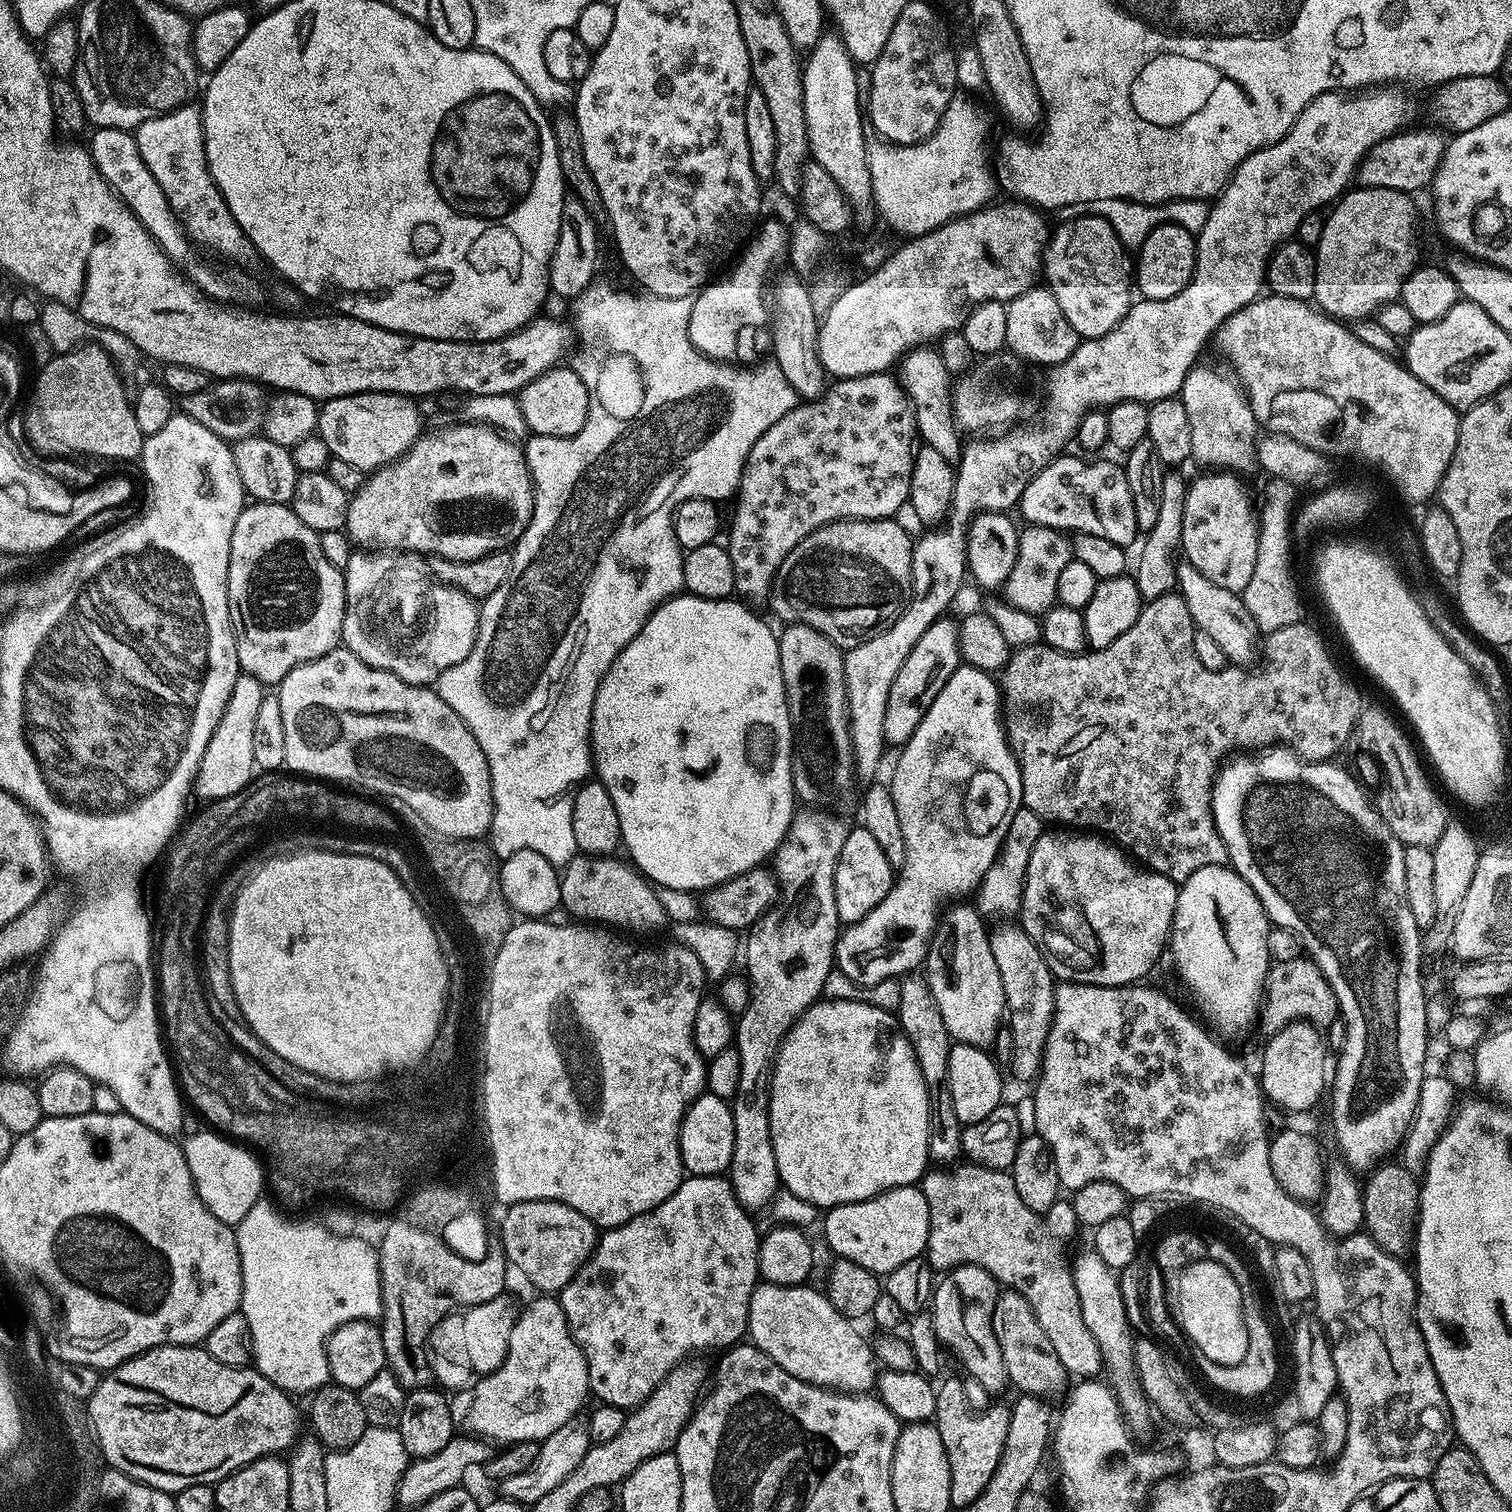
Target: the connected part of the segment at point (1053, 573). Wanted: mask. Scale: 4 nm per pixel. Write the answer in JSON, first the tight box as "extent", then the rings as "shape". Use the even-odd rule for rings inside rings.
{"extent":[1002,524,1074,614],"shape":[[[1028,524],[1019,529],[1020,541],[1014,568],[1002,585],[1002,596],[1018,610],[1043,614],[1057,603],[1058,574],[1066,562],[1074,559],[1069,537],[1063,531],[1041,524]],[[1065,536],[1065,537],[1064,537]],[[1004,592],[1004,593],[1003,593]]]}

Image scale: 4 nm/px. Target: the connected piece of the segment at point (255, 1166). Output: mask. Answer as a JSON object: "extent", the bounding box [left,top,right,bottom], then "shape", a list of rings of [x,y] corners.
{"extent":[183,1131,266,1226],"shape":[[[207,1131],[198,1132],[186,1142],[183,1141],[186,1164],[194,1179],[195,1190],[206,1208],[219,1221],[235,1226],[250,1212],[250,1207],[261,1199],[266,1184],[264,1168],[247,1147],[215,1131]]]}

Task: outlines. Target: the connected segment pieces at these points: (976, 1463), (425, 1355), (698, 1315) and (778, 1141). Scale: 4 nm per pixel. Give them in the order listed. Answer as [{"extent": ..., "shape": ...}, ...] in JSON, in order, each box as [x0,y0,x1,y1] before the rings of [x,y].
[{"extent":[934,1380,1009,1510],"shape":[[[944,1380],[938,1384],[936,1391],[936,1413],[934,1423],[938,1434],[942,1434],[942,1446],[946,1446],[946,1458],[950,1462],[950,1502],[953,1509],[963,1510],[970,1506],[986,1490],[986,1482],[994,1478],[994,1470],[998,1470],[998,1462],[1002,1458],[1002,1446],[1006,1442],[1009,1409],[989,1406],[983,1412],[973,1412],[968,1408],[963,1396],[964,1380]]]},{"extent":[378,1228,510,1390],"shape":[[[387,1228],[383,1229],[387,1234],[388,1240],[379,1237],[378,1240],[378,1255],[380,1257],[380,1303],[382,1305],[382,1321],[379,1325],[380,1337],[382,1338],[382,1346],[384,1347],[384,1359],[386,1361],[387,1371],[393,1372],[398,1378],[398,1382],[405,1390],[415,1390],[417,1388],[427,1388],[433,1383],[434,1377],[432,1373],[432,1362],[429,1357],[429,1336],[432,1328],[444,1320],[444,1317],[453,1310],[469,1309],[472,1305],[486,1302],[488,1299],[494,1298],[496,1295],[503,1293],[506,1286],[504,1286],[504,1279],[510,1273],[510,1265],[503,1253],[503,1251],[496,1250],[491,1253],[490,1258],[484,1262],[477,1262],[476,1268],[472,1268],[472,1264],[464,1264],[464,1260],[456,1260],[456,1256],[452,1256],[452,1252],[444,1252],[444,1248],[440,1248],[440,1244],[436,1244],[436,1240],[428,1240],[428,1236],[420,1236],[420,1232],[404,1232],[404,1228]]]},{"extent":[558,1175,761,1410],"shape":[[[727,1175],[719,1176],[688,1176],[654,1210],[642,1214],[638,1218],[630,1218],[617,1228],[609,1228],[596,1241],[596,1248],[592,1256],[574,1274],[574,1278],[565,1288],[561,1288],[558,1299],[562,1310],[566,1314],[566,1322],[570,1334],[582,1350],[588,1363],[588,1386],[593,1397],[597,1396],[600,1404],[613,1404],[625,1410],[637,1408],[644,1399],[666,1378],[669,1371],[685,1359],[687,1352],[700,1352],[703,1348],[727,1349],[735,1345],[747,1333],[748,1311],[750,1298],[760,1280],[760,1242],[761,1233],[756,1233],[756,1224],[751,1220],[749,1209],[738,1202],[732,1189],[731,1179]]]},{"extent":[768,998,930,1210],"shape":[[[821,998],[817,1000],[816,1003],[811,1004],[810,1007],[796,1019],[795,1024],[792,1025],[792,1029],[784,1035],[784,1041],[780,1043],[780,1049],[776,1055],[776,1063],[772,1065],[772,1084],[768,1088],[768,1109],[770,1110],[770,1138],[774,1146],[774,1158],[778,1162],[780,1183],[787,1191],[793,1192],[798,1198],[815,1204],[817,1209],[827,1210],[837,1208],[840,1204],[862,1202],[863,1200],[870,1199],[872,1196],[876,1196],[880,1192],[889,1192],[892,1188],[915,1185],[917,1181],[925,1175],[926,1169],[929,1167],[929,1165],[927,1166],[927,1164],[930,1164],[930,1157],[928,1155],[928,1091],[926,1090],[926,1082],[922,1078],[922,1070],[918,1070],[918,1062],[914,1058],[914,1050],[910,1046],[910,1042],[904,1037],[904,1032],[900,1028],[899,1019],[897,1019],[889,1009],[867,1004],[864,1000],[830,1000]]]}]

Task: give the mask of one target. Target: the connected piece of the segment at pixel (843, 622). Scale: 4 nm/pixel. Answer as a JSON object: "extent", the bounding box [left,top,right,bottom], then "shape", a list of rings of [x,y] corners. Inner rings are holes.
{"extent":[770,518,913,650],"shape":[[[895,518],[887,520],[836,520],[815,528],[786,554],[782,566],[772,579],[770,605],[783,622],[805,624],[847,650],[874,638],[901,616],[912,595],[913,537]]]}

